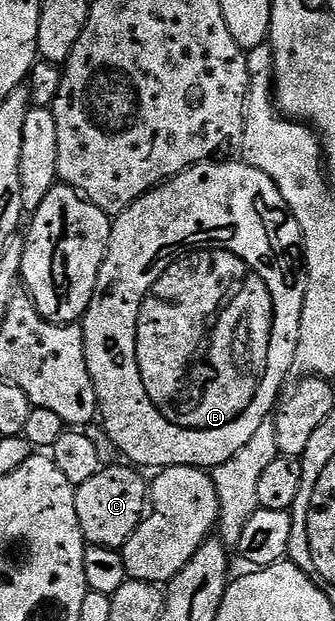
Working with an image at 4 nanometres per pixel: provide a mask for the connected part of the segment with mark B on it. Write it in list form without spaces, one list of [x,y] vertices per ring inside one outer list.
[[[208,160],[199,163],[198,166],[190,166],[188,170],[181,171],[177,177],[167,179],[163,185],[155,187],[155,189],[149,191],[147,194],[142,194],[127,211],[114,219],[111,227],[111,243],[107,249],[107,255],[105,256],[103,267],[99,273],[99,279],[95,285],[93,300],[89,304],[87,313],[81,319],[83,347],[85,348],[85,356],[87,357],[87,371],[93,380],[93,388],[99,401],[97,414],[101,419],[103,431],[109,436],[109,440],[113,440],[113,444],[119,449],[120,455],[128,463],[134,464],[139,468],[144,468],[143,466],[155,466],[154,468],[166,468],[168,466],[214,468],[225,464],[225,460],[237,456],[237,452],[241,452],[241,448],[245,448],[245,444],[249,444],[249,439],[255,435],[257,428],[261,428],[261,424],[272,417],[273,411],[276,409],[277,403],[281,398],[279,389],[282,388],[283,381],[288,381],[291,373],[291,365],[293,364],[293,356],[297,352],[297,340],[299,339],[299,329],[301,328],[301,308],[305,300],[305,292],[307,291],[307,268],[303,261],[303,233],[301,232],[301,228],[291,214],[291,210],[285,204],[285,200],[277,188],[277,184],[273,184],[273,180],[269,180],[269,176],[265,176],[265,172],[253,168],[249,163],[242,160],[236,160],[236,162],[215,161],[219,160]]]

